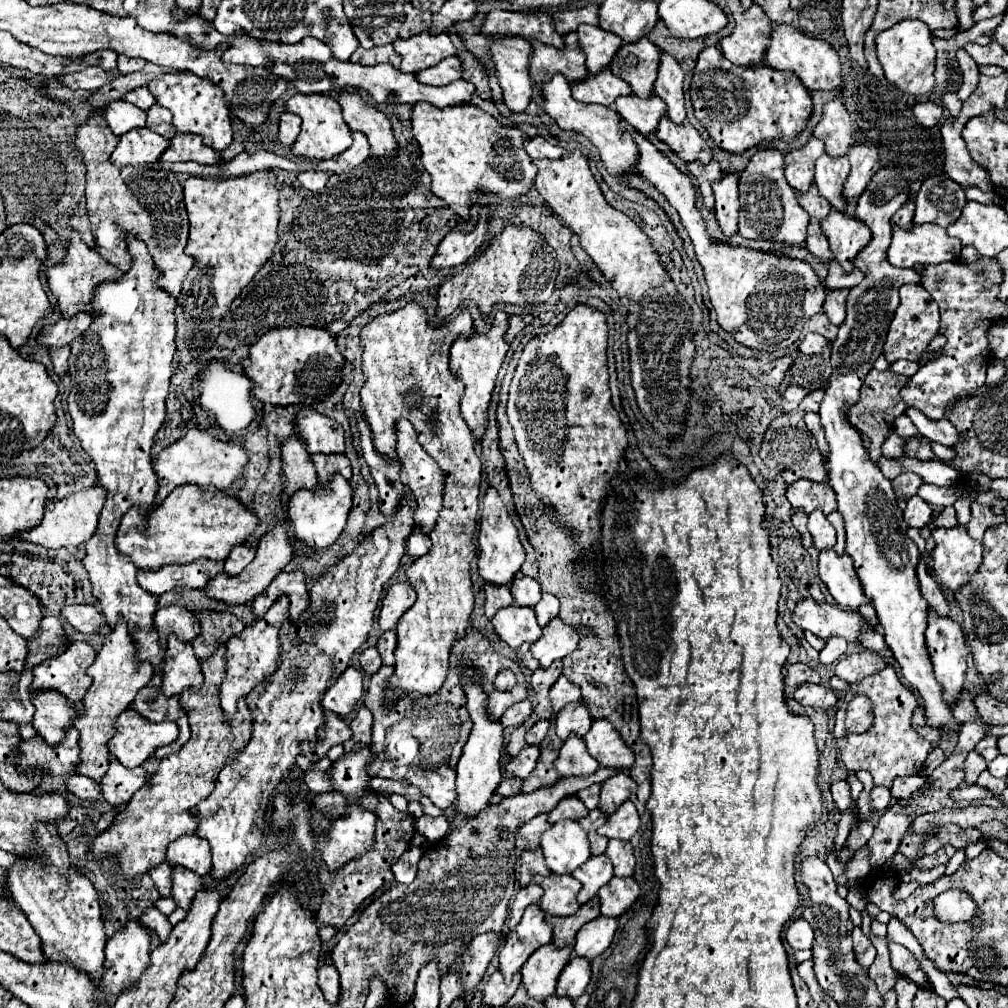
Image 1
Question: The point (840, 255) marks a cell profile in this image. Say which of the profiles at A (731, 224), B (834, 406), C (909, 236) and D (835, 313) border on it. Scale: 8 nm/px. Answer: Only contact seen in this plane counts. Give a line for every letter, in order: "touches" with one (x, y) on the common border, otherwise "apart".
A: apart
B: touches (868, 239)
C: apart
D: apart

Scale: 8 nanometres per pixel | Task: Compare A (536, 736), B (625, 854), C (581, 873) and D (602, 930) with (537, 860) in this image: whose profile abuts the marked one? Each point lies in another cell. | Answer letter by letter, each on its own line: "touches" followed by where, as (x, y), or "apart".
A: apart
B: apart
C: apart
D: apart

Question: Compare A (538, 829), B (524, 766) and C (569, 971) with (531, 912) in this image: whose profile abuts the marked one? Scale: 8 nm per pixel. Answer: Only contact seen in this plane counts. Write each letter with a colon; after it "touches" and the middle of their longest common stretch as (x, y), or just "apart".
A: apart
B: apart
C: apart

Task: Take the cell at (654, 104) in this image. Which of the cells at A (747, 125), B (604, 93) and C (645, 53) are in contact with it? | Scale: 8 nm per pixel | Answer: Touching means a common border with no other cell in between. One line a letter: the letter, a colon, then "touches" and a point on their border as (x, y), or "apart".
A: apart
B: touches (620, 95)
C: touches (642, 97)

